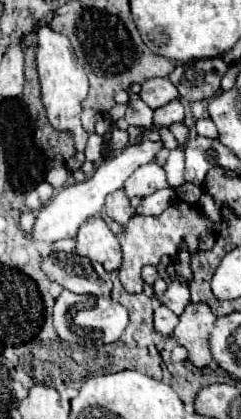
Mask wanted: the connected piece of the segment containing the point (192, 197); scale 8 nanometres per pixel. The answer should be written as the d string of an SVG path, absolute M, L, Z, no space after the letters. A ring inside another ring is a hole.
M188 182L178 188L178 197L191 204L196 204L201 194L201 189L198 186Z

